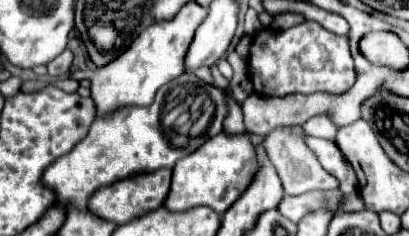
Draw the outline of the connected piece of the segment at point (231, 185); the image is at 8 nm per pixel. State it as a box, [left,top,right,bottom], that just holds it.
[164,134,254,214]

